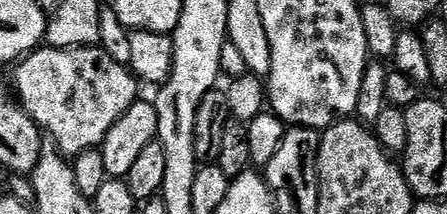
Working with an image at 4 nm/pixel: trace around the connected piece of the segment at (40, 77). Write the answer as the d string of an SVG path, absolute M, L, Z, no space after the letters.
M81 46L79 50L39 48L21 59L16 69L17 101L43 135L55 142L51 143L58 153L67 156L101 147L112 124L140 98L139 79L98 46Z

